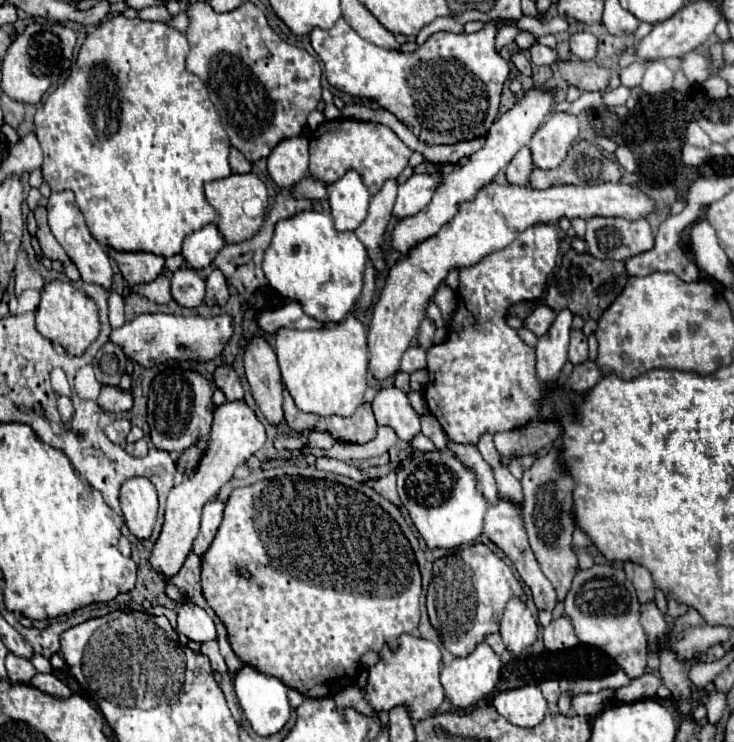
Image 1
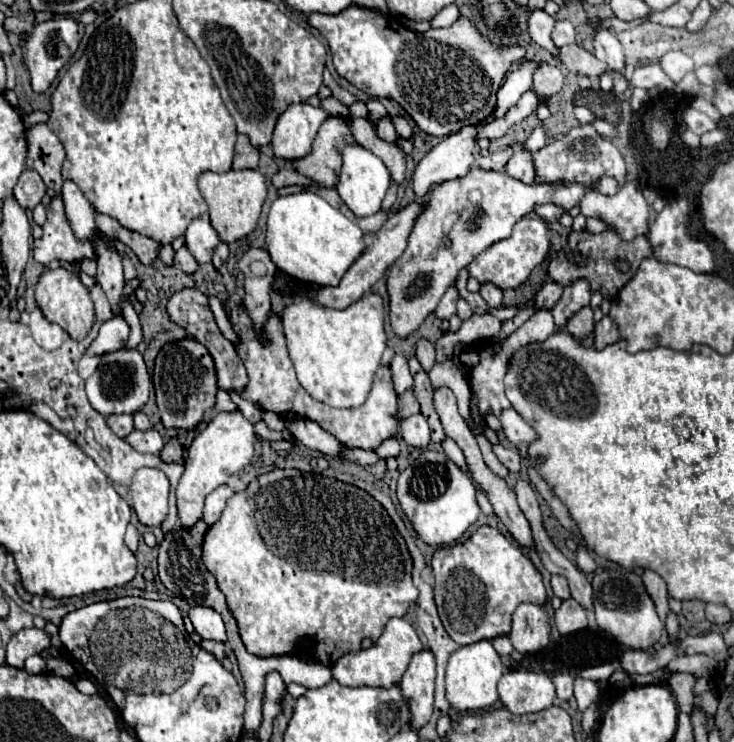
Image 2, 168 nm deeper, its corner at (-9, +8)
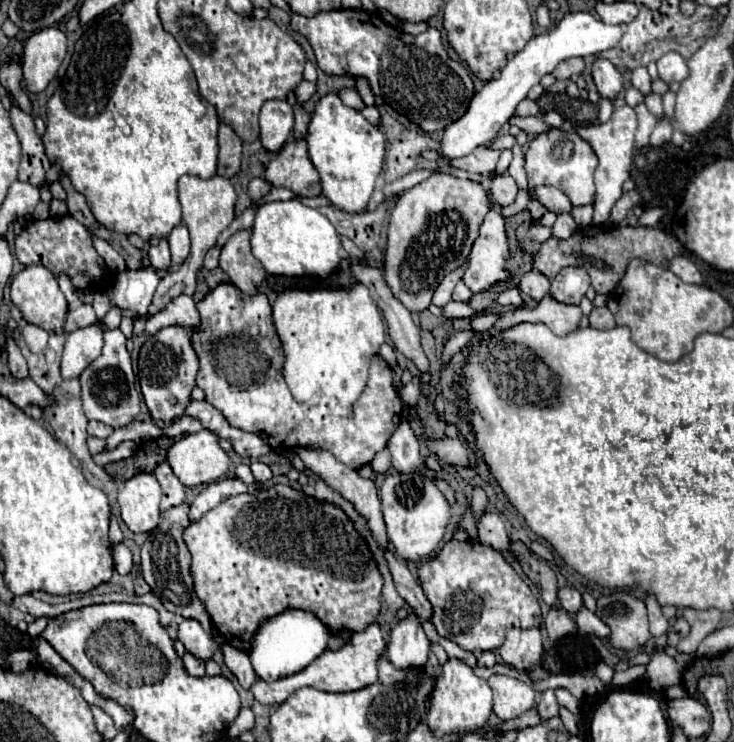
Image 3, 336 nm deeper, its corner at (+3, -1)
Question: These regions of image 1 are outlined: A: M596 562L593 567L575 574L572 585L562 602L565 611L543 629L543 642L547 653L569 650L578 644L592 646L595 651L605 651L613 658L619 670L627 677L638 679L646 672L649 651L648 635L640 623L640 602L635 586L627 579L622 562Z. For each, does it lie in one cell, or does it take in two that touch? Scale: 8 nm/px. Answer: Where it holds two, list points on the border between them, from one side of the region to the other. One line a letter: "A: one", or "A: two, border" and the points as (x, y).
A: two, border (561, 614), (565, 615), (572, 623), (580, 643)

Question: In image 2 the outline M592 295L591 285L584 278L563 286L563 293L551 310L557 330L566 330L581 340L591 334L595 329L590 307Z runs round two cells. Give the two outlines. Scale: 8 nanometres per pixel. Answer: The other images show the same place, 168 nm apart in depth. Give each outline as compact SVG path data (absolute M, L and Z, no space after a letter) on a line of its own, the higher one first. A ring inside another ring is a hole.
M580 278L577 281L563 286L563 293L556 305L552 307L551 314L557 330L565 330L566 321L590 304L593 291L589 281Z
M586 305L579 312L574 313L568 321L566 321L565 330L571 333L573 337L584 340L595 329L593 318L593 310L589 305Z

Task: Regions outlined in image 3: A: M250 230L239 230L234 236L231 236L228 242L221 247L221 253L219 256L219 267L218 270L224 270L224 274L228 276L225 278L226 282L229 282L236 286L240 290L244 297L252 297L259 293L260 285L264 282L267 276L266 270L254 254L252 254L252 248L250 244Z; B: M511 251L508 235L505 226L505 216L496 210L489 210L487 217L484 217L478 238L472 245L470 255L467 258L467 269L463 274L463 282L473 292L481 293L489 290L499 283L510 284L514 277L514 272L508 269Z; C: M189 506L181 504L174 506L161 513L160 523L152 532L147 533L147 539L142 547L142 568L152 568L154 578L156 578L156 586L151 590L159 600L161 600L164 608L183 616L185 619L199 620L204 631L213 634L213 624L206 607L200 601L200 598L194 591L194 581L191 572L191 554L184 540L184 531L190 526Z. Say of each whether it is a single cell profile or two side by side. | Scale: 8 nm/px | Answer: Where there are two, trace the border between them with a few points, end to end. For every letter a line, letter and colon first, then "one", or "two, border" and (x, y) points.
A: one
B: one
C: one

